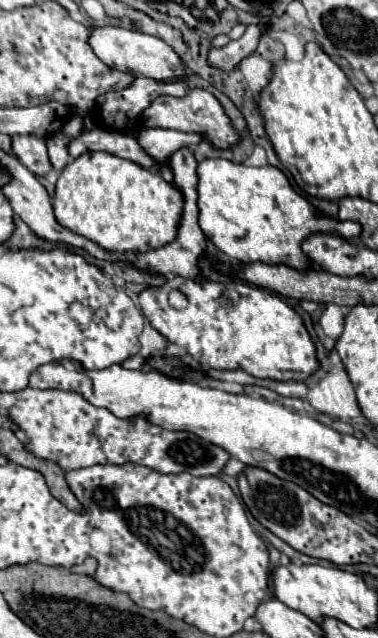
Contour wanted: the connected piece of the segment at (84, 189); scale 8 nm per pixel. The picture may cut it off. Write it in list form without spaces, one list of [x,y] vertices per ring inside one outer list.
[[[104,151],[84,153],[78,159],[70,161],[62,169],[62,175],[56,181],[54,215],[58,223],[82,237],[88,237],[90,241],[98,243],[106,251],[114,251],[114,253],[128,253],[128,251],[144,253],[148,249],[158,249],[176,241],[182,209],[184,209],[182,191],[176,189],[172,183],[164,181],[158,171],[144,169],[134,161],[116,157],[112,153],[104,153]]]

